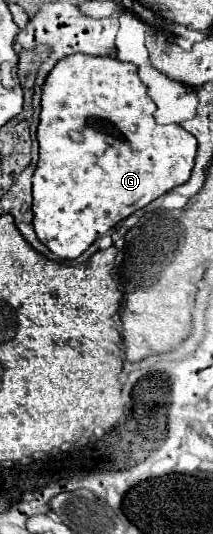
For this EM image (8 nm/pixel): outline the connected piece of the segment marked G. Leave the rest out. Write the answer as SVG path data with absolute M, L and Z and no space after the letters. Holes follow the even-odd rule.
M75 54L75 56L67 56L63 60L59 60L55 64L55 68L49 72L45 86L43 86L43 98L41 98L41 122L37 128L37 140L39 140L39 164L33 176L33 228L37 238L61 260L71 260L77 258L79 254L83 254L99 236L103 236L109 228L113 228L117 222L125 220L127 216L131 216L135 210L147 206L149 202L153 202L155 198L163 196L165 192L169 192L175 186L181 186L183 182L189 180L191 168L193 168L193 160L195 160L195 152L197 152L197 140L195 136L191 136L189 132L185 132L179 124L157 124L153 118L155 112L155 102L147 96L145 92L145 84L139 80L137 74L137 66L129 64L129 62L121 62L117 58L97 58L97 56L83 56L83 54ZM71 130L79 130L85 134L85 140L81 144L71 142L69 132Z

